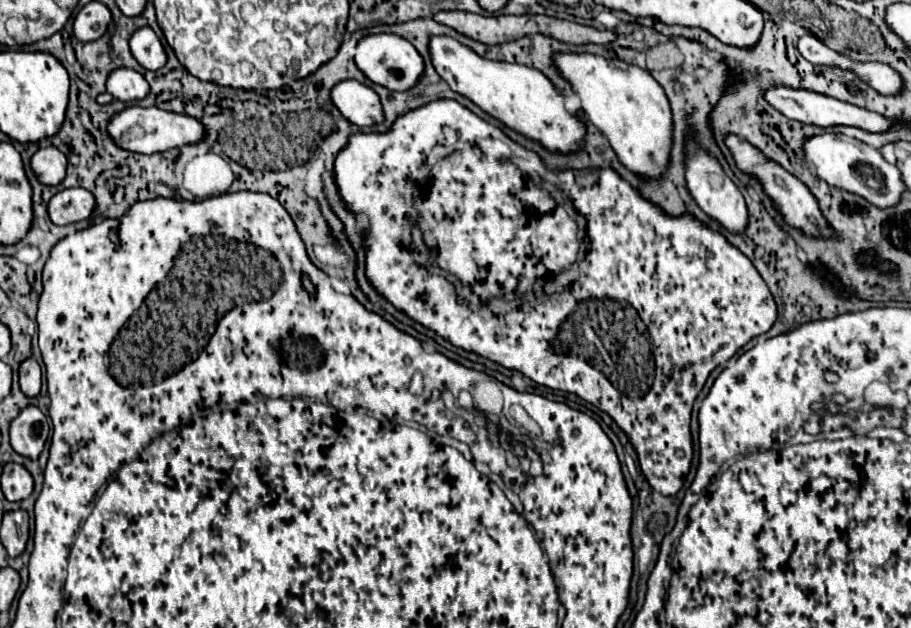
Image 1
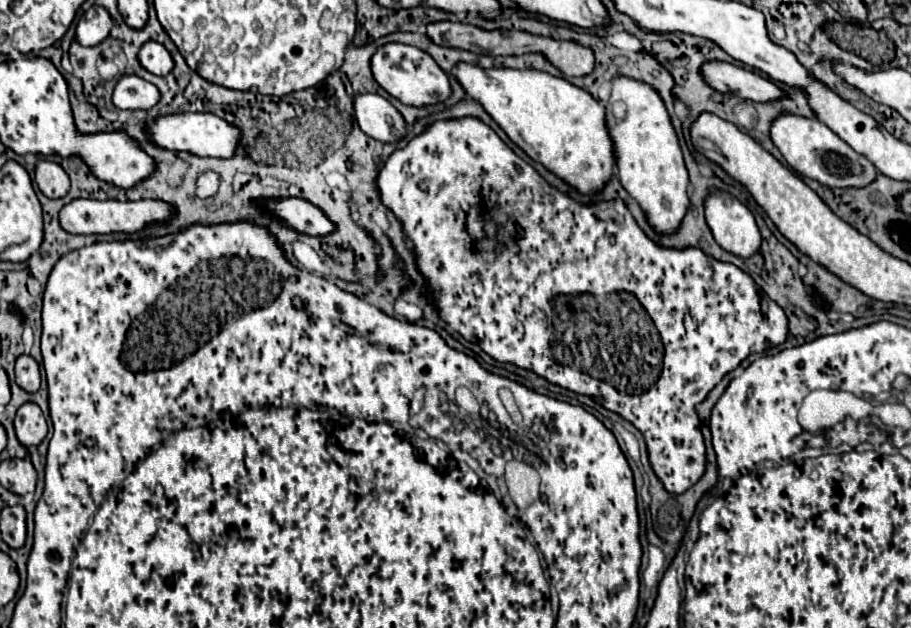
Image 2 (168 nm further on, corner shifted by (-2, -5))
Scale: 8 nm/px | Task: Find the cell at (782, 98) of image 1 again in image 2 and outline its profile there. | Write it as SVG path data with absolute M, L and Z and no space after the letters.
M708 62L702 66L704 80L716 88L718 92L738 96L742 100L752 102L772 102L780 98L788 98L788 94L776 86L772 80L744 70L740 66L728 62Z

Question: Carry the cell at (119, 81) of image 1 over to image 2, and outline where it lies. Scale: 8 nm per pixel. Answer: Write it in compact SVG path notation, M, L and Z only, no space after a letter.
M124 74L112 94L112 102L120 110L150 110L158 102L158 98L158 88L136 74Z

